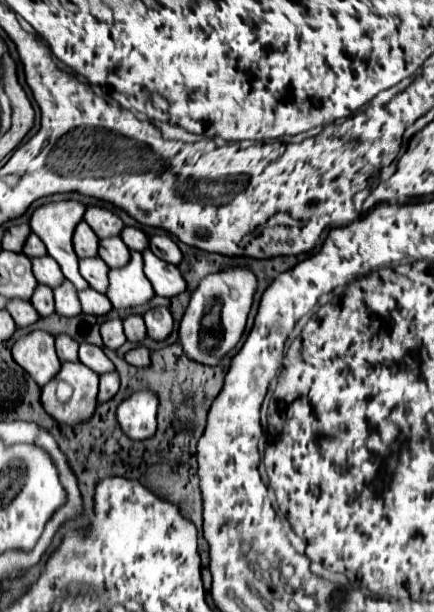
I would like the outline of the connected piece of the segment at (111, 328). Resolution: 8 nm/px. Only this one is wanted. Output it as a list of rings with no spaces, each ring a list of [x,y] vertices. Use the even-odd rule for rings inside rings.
[[[108,319],[102,327],[100,327],[100,333],[102,333],[102,339],[104,339],[104,345],[108,349],[118,349],[126,343],[126,335],[124,335],[124,329],[122,329],[122,321],[120,319]]]

